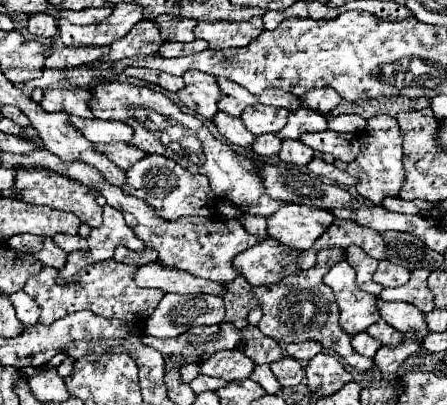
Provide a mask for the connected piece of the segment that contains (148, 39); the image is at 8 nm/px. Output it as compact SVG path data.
M142 19L138 25L130 29L126 37L110 45L110 53L106 57L100 57L100 61L120 61L126 57L138 57L138 55L154 55L158 53L162 45L162 37L158 27L152 21Z

